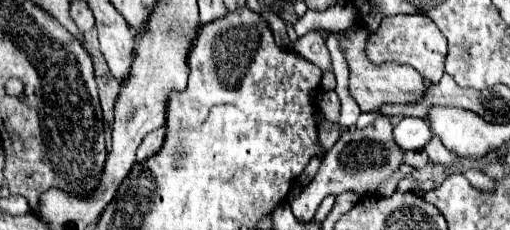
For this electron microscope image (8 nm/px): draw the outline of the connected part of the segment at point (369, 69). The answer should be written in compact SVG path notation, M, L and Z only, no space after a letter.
M360 51L356 55L356 65L350 67L350 95L356 99L360 105L362 113L372 113L376 111L382 103L400 103L400 105L416 105L418 101L424 99L426 95L426 85L422 77L408 65L398 65L398 63L384 63L384 65L374 65L366 59L366 55Z

